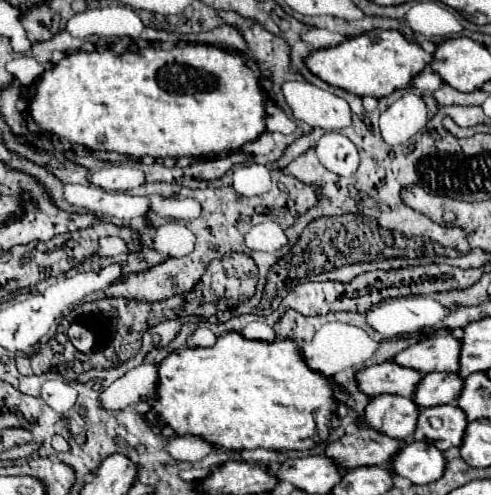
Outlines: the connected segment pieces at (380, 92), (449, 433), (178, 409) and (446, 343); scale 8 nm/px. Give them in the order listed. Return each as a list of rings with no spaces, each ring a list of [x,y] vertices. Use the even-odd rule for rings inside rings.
[[[380,29],[352,37],[340,43],[338,47],[318,49],[306,59],[310,71],[328,85],[340,87],[358,97],[372,95],[376,99],[388,97],[398,89],[410,87],[410,81],[418,73],[422,73],[422,69],[430,65],[430,61],[432,55],[426,53],[418,43],[404,39],[400,31],[380,31]]]
[[[436,405],[420,411],[414,439],[446,451],[450,447],[460,447],[464,427],[468,427],[468,419],[458,405]]]
[[[224,333],[214,347],[186,347],[180,353],[170,353],[160,363],[160,385],[152,409],[158,411],[160,423],[168,425],[176,433],[192,433],[224,449],[296,449],[308,451],[328,439],[332,419],[336,417],[336,393],[342,393],[342,385],[334,383],[326,375],[312,371],[296,341],[274,339],[270,343],[244,339],[240,333]]]
[[[432,335],[420,343],[404,349],[394,357],[398,365],[418,369],[422,373],[432,371],[458,371],[460,369],[460,339],[448,335]]]

